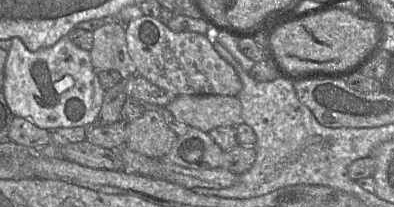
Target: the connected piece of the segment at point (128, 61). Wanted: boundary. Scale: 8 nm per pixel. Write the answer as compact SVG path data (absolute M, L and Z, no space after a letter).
M110 19L92 33L93 45L89 53L96 71L118 70L123 74L123 79L136 74L136 67L127 49L123 23Z

